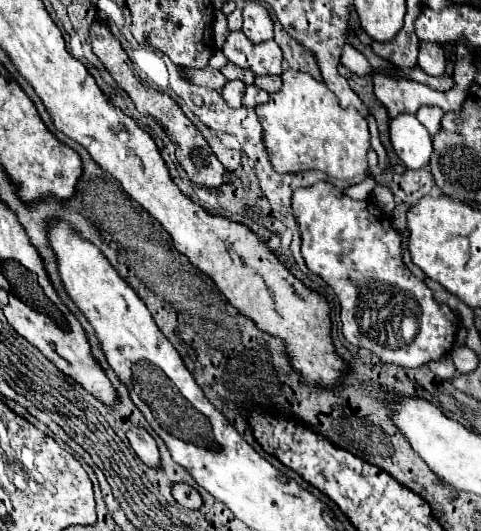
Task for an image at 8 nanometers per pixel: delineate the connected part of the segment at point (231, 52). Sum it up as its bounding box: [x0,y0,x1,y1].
[222,30,282,74]

